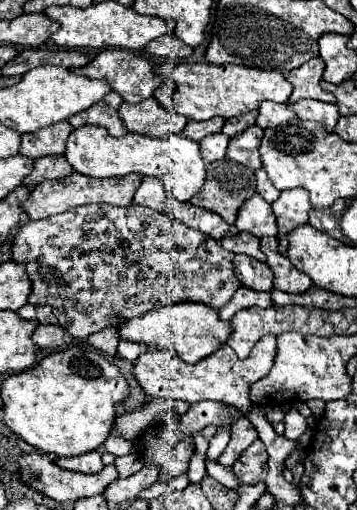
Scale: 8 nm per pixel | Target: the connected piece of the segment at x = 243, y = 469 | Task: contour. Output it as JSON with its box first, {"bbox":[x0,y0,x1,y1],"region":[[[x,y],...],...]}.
{"bbox":[233,439,267,485],"region":[[[259,439],[243,451],[241,459],[233,465],[233,473],[243,485],[259,483],[267,477],[267,451]]]}

